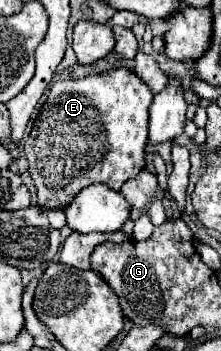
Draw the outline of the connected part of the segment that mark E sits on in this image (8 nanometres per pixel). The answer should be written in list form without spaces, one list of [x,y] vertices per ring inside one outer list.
[[[127,69],[57,81],[23,139],[29,173],[37,189],[37,207],[63,209],[91,183],[105,183],[119,191],[125,181],[133,179],[145,167],[147,109],[151,101],[151,89]]]

